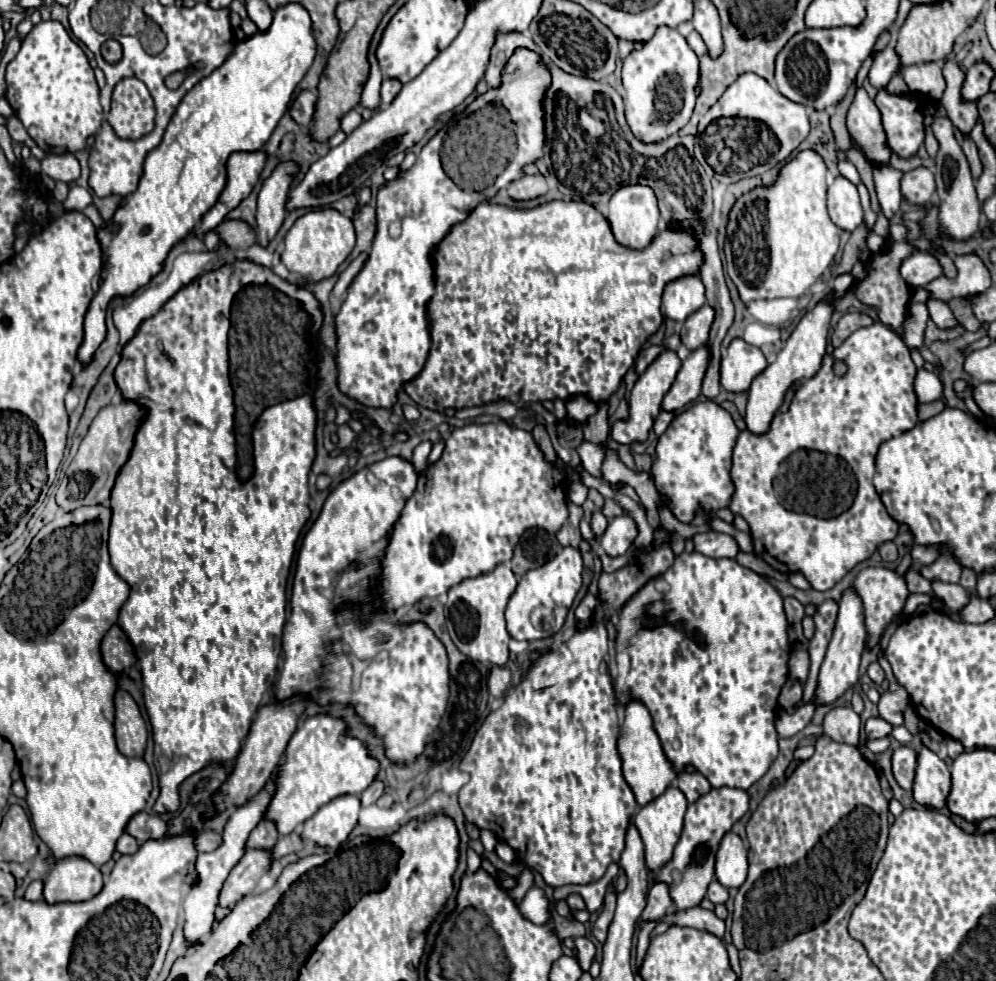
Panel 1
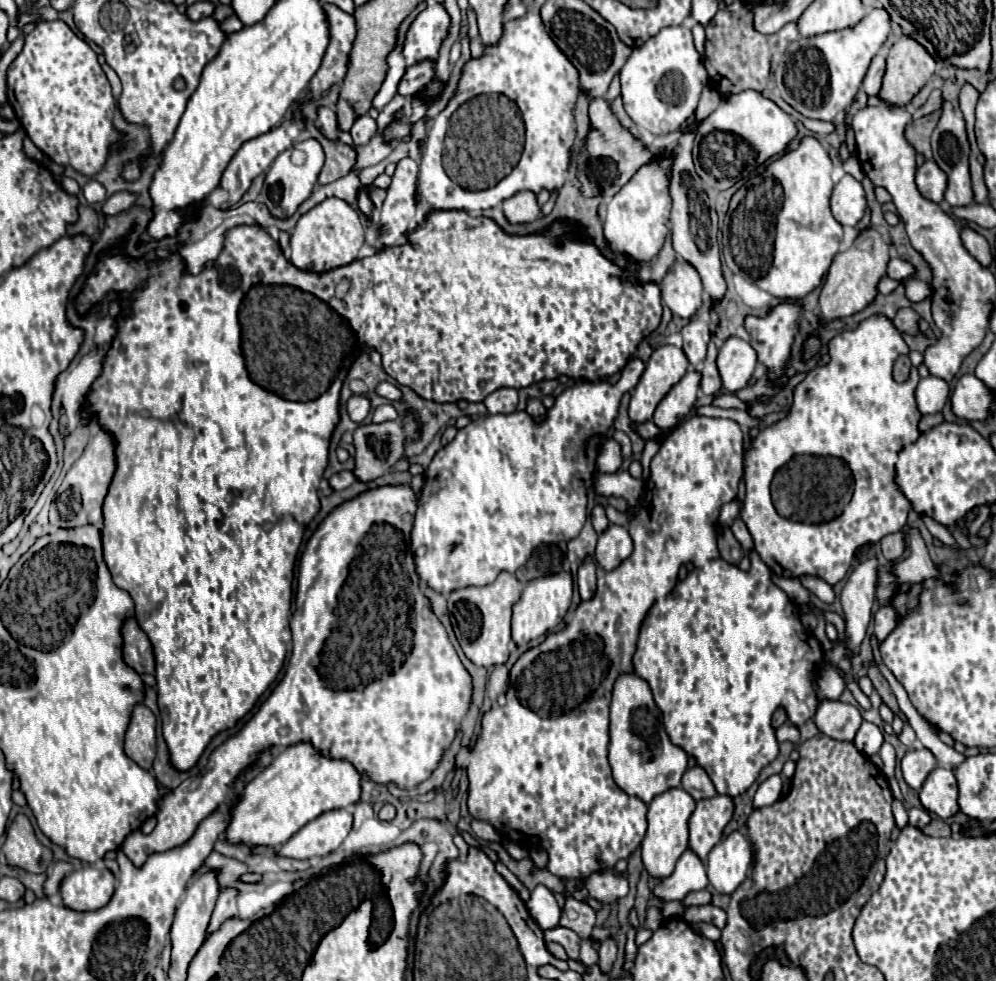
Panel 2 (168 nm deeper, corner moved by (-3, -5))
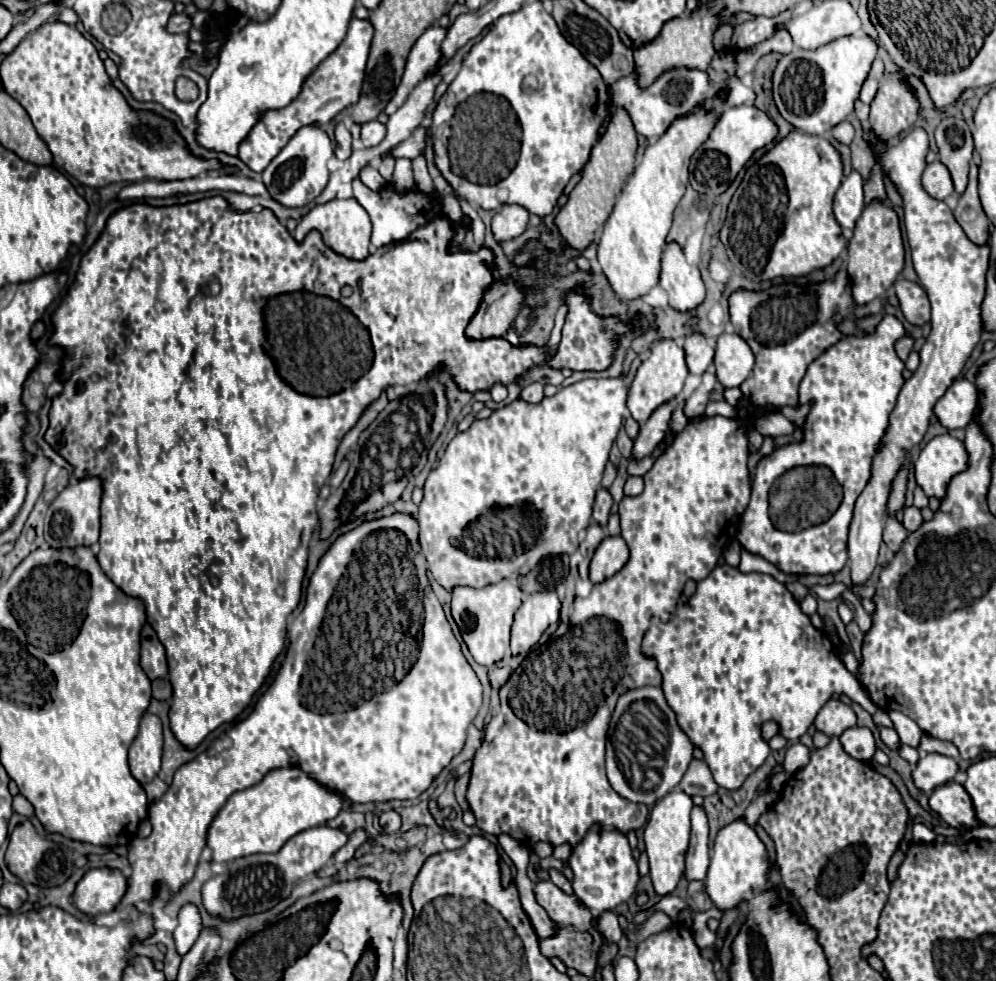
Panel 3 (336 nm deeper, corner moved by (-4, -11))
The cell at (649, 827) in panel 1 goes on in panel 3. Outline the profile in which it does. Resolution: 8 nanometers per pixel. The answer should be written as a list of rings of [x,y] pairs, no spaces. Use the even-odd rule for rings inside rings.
[[[676,787],[664,799],[660,799],[650,811],[650,817],[644,829],[644,843],[646,843],[646,853],[650,857],[650,877],[658,895],[672,893],[676,883],[684,875],[684,857],[688,851],[688,841],[690,841],[692,807],[694,803],[690,795],[686,795],[680,787]]]

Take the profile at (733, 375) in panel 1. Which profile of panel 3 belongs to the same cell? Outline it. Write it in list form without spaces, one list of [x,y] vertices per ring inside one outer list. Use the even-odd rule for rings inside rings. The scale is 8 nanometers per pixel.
[[[722,333],[716,339],[716,377],[724,387],[738,387],[744,379],[748,379],[754,365],[754,355],[748,347],[748,343],[732,333]]]

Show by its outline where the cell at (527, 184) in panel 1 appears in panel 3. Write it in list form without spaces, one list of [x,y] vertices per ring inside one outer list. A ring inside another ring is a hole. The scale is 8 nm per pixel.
[[[504,205],[492,217],[492,233],[496,241],[516,239],[526,231],[528,225],[528,211],[520,209],[520,205]]]

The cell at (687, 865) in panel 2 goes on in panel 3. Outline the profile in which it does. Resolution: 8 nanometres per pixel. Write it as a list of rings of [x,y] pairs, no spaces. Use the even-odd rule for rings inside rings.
[[[702,807],[692,809],[692,835],[690,835],[690,849],[686,853],[686,871],[684,877],[688,881],[700,879],[704,881],[708,871],[708,817]]]

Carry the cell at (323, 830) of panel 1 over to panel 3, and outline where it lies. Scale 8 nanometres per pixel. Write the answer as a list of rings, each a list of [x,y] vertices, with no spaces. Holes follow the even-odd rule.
[[[320,825],[300,831],[278,853],[256,853],[234,859],[202,885],[202,905],[212,917],[220,917],[222,921],[264,913],[282,899],[290,897],[296,881],[322,869],[346,841],[348,837],[344,831]]]

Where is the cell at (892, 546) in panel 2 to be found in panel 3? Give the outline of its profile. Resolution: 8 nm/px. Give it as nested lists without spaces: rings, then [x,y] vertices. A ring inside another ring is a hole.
[[[888,517],[886,519],[886,525],[884,525],[884,543],[892,549],[892,551],[898,551],[904,537],[908,535],[908,531],[904,529],[904,525],[896,519],[896,517]]]

